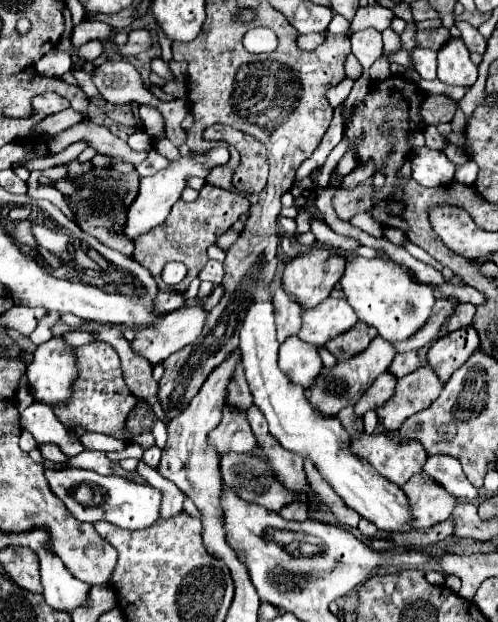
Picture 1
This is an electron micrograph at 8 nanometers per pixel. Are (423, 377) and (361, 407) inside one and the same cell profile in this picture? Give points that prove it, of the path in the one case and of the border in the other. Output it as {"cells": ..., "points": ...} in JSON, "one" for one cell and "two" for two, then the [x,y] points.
{"cells":"two","points":[[376,410],[381,405],[384,405],[393,396],[398,380]]}

